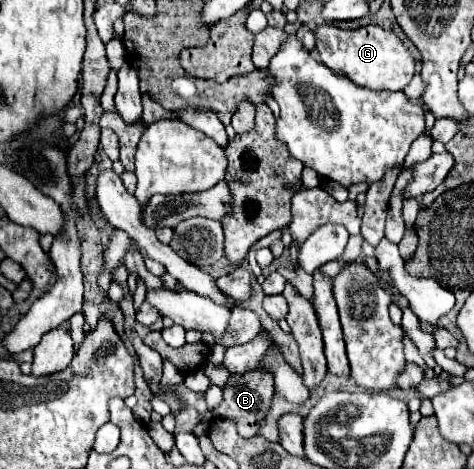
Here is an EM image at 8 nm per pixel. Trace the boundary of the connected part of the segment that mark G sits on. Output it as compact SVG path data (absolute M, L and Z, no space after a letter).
M322 24L316 28L316 48L322 62L330 70L344 72L348 80L356 86L368 90L402 90L414 76L414 58L404 48L394 32L380 26L364 26L358 30L342 30L332 24Z

